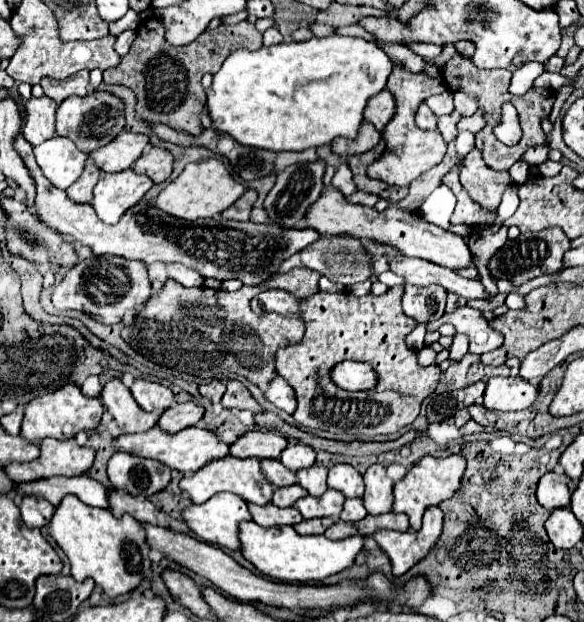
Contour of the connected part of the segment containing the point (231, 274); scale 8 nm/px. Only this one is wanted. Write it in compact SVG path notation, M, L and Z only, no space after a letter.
M18 135L16 151L22 155L24 165L36 181L36 211L46 225L52 225L64 235L74 237L82 245L88 245L94 255L116 255L124 259L136 259L144 265L162 263L182 263L188 269L198 271L202 277L212 277L222 282L225 291L236 291L244 285L262 285L272 279L282 261L302 251L310 243L318 241L314 229L286 229L282 225L254 225L252 221L228 221L228 219L202 219L202 221L182 221L162 213L160 209L146 205L144 201L128 209L116 225L106 225L98 219L90 205L78 205L66 199L66 191L56 189L40 171L32 145Z

